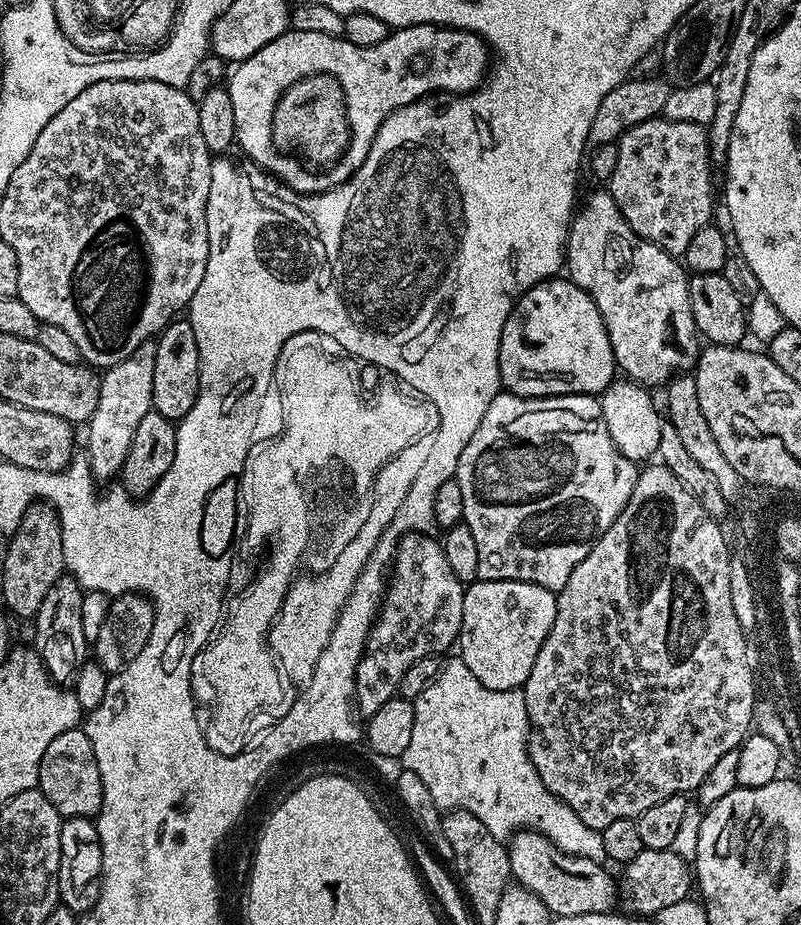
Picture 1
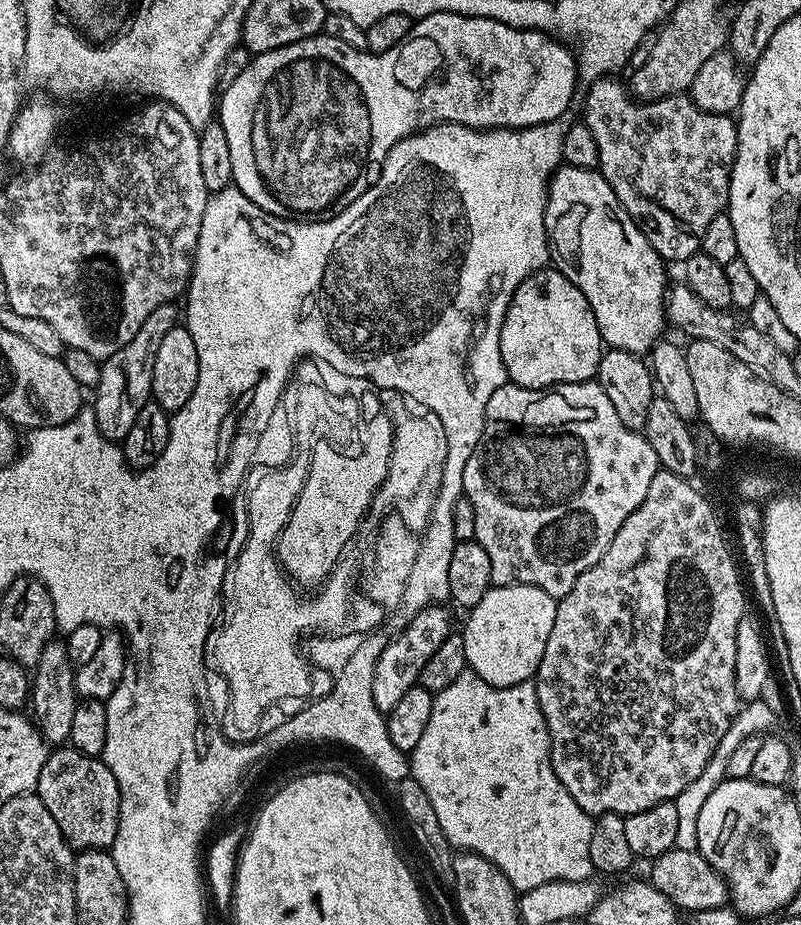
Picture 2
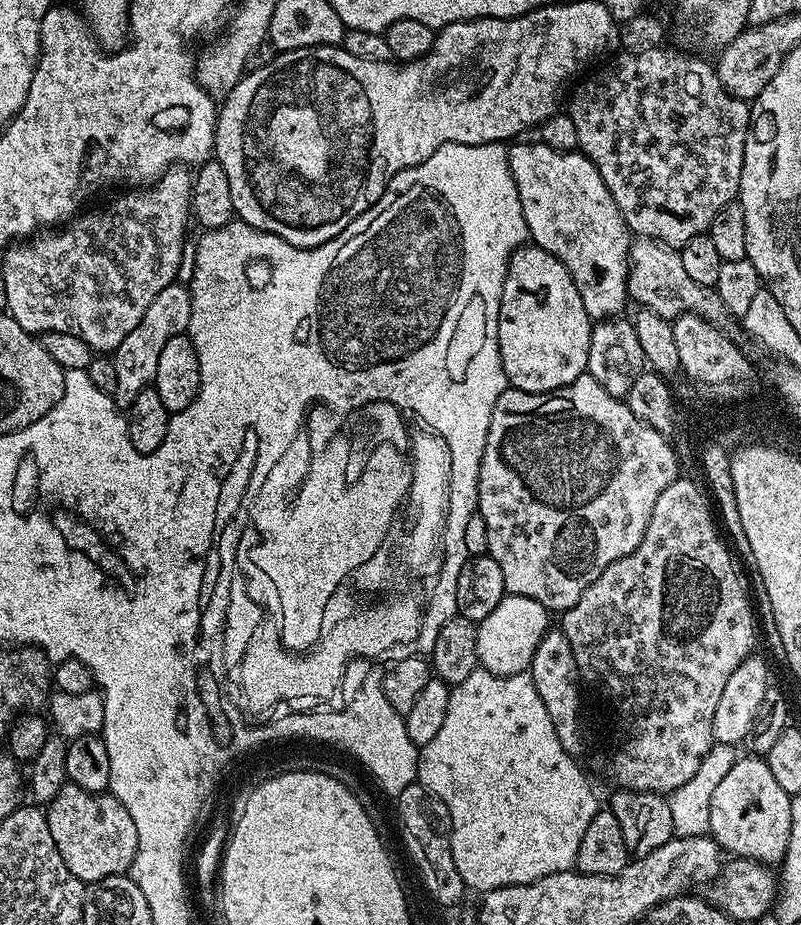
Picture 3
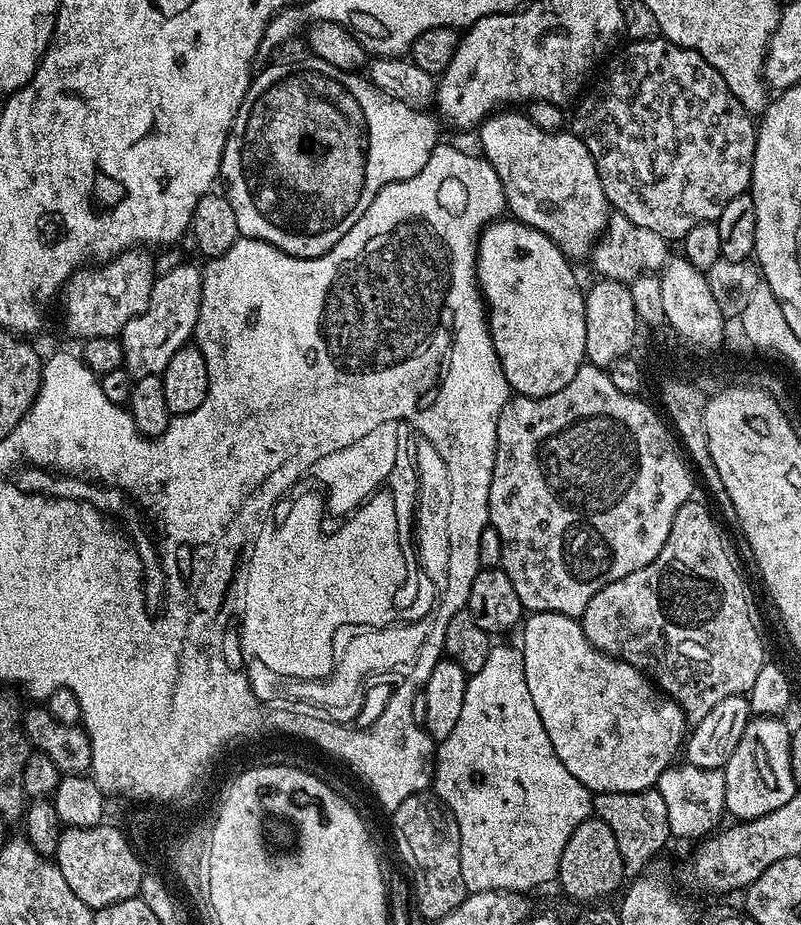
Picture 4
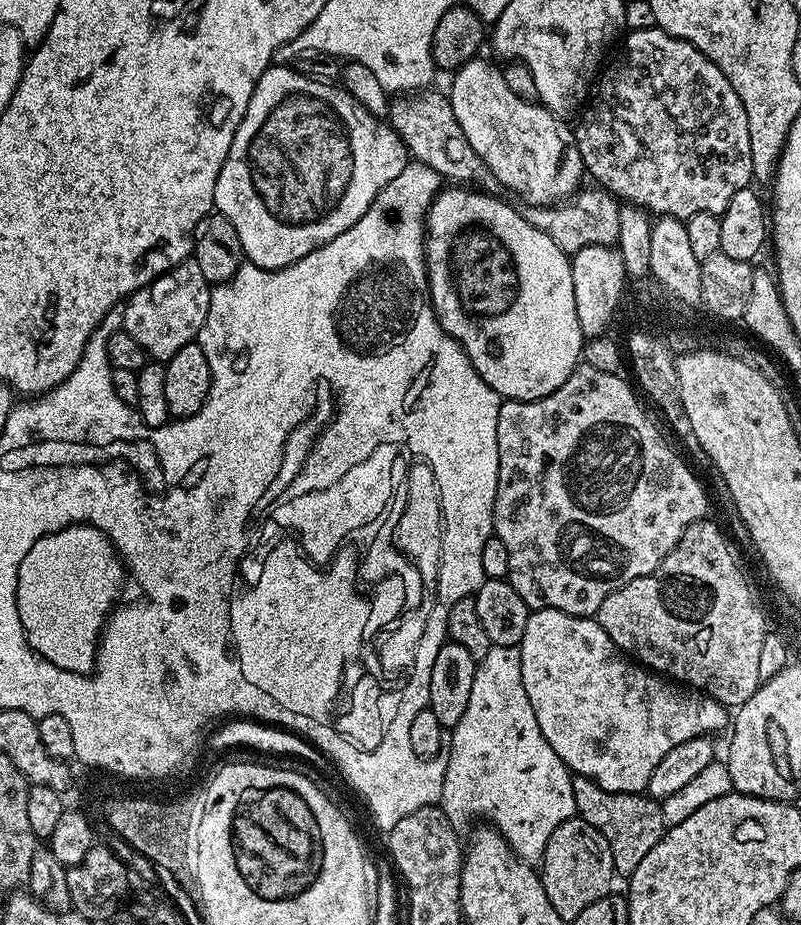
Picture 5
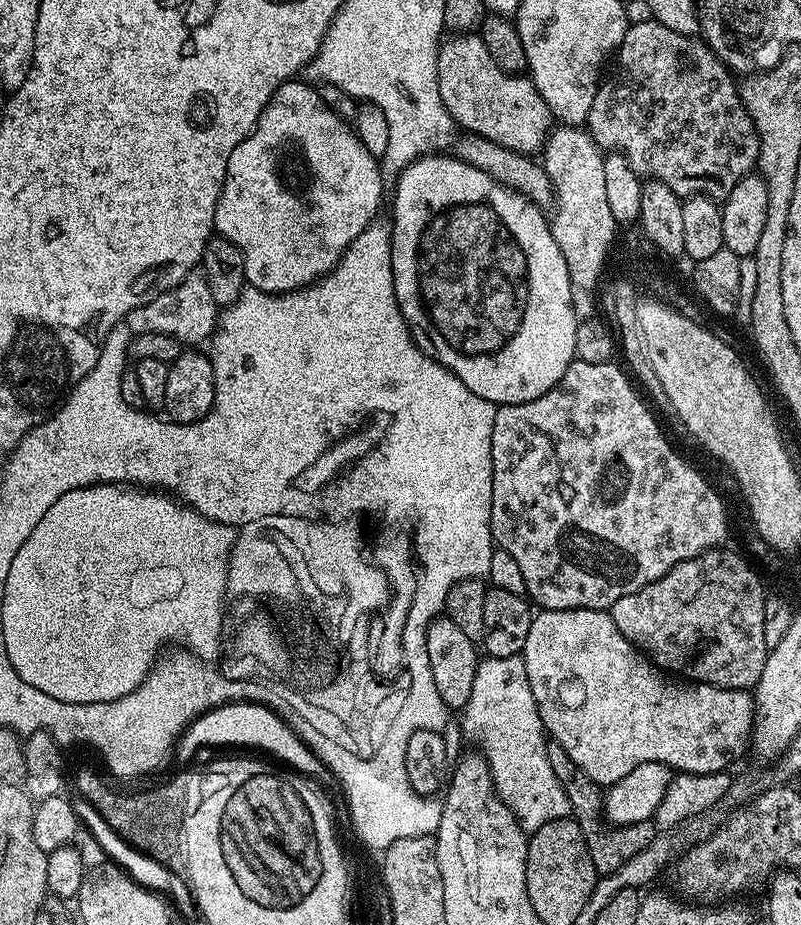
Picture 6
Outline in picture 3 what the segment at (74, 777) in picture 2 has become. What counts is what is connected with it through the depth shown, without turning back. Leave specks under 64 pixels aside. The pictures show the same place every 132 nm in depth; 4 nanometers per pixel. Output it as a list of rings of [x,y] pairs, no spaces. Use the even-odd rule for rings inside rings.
[[[65,782],[62,790],[46,805],[50,835],[54,838],[54,846],[58,846],[58,854],[62,854],[62,862],[74,874],[74,878],[83,880],[85,885],[111,876],[125,875],[134,862],[134,854],[138,850],[138,830],[134,827],[134,818],[130,818],[130,810],[122,806],[117,796],[108,792],[91,792],[82,790],[82,786]]]

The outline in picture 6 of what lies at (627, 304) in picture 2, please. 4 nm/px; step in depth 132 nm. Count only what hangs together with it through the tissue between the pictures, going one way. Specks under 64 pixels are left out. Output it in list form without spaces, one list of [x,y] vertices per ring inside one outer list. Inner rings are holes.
[[[460,34],[452,38],[449,44],[447,41],[441,47],[436,59],[436,69],[438,70],[440,103],[446,106],[449,117],[459,127],[461,124],[465,128],[463,130],[465,133],[486,136],[490,138],[490,142],[498,142],[498,146],[515,152],[536,154],[543,149],[554,128],[552,111],[546,106],[546,102],[540,96],[540,91],[532,85],[527,75],[511,76],[510,73],[501,70],[498,62],[490,58],[490,50],[486,50],[479,35]]]

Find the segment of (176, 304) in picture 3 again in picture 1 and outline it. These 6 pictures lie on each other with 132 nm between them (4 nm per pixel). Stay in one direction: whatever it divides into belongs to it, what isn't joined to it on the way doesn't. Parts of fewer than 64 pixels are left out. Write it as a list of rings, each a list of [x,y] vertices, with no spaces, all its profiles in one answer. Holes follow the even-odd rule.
[[[147,340],[142,342],[142,346],[138,346],[138,350],[134,350],[134,354],[130,354],[130,358],[122,358],[122,362],[118,362],[100,376],[98,406],[94,406],[94,414],[86,421],[86,459],[93,481],[115,481],[119,477],[126,462],[126,454],[130,454],[130,442],[134,442],[134,430],[138,430],[138,422],[142,422],[142,418],[146,418],[146,414],[153,411],[154,358],[158,358],[156,340]]]

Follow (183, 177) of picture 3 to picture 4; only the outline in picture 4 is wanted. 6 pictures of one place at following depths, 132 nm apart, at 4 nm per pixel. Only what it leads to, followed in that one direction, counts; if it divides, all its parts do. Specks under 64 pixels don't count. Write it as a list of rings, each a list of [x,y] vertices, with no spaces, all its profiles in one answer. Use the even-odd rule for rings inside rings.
[[[129,248],[99,266],[84,266],[75,272],[62,289],[64,328],[81,341],[107,336],[119,337],[120,331],[138,314],[148,309],[158,268],[152,265],[151,251]]]

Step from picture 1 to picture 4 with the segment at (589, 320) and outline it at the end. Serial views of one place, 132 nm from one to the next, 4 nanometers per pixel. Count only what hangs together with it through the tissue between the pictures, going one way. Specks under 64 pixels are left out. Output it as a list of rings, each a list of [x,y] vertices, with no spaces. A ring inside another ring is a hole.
[[[515,218],[497,219],[481,231],[476,245],[476,282],[486,305],[488,333],[509,389],[516,396],[549,396],[566,386],[586,357],[584,292],[564,251],[546,234]]]

